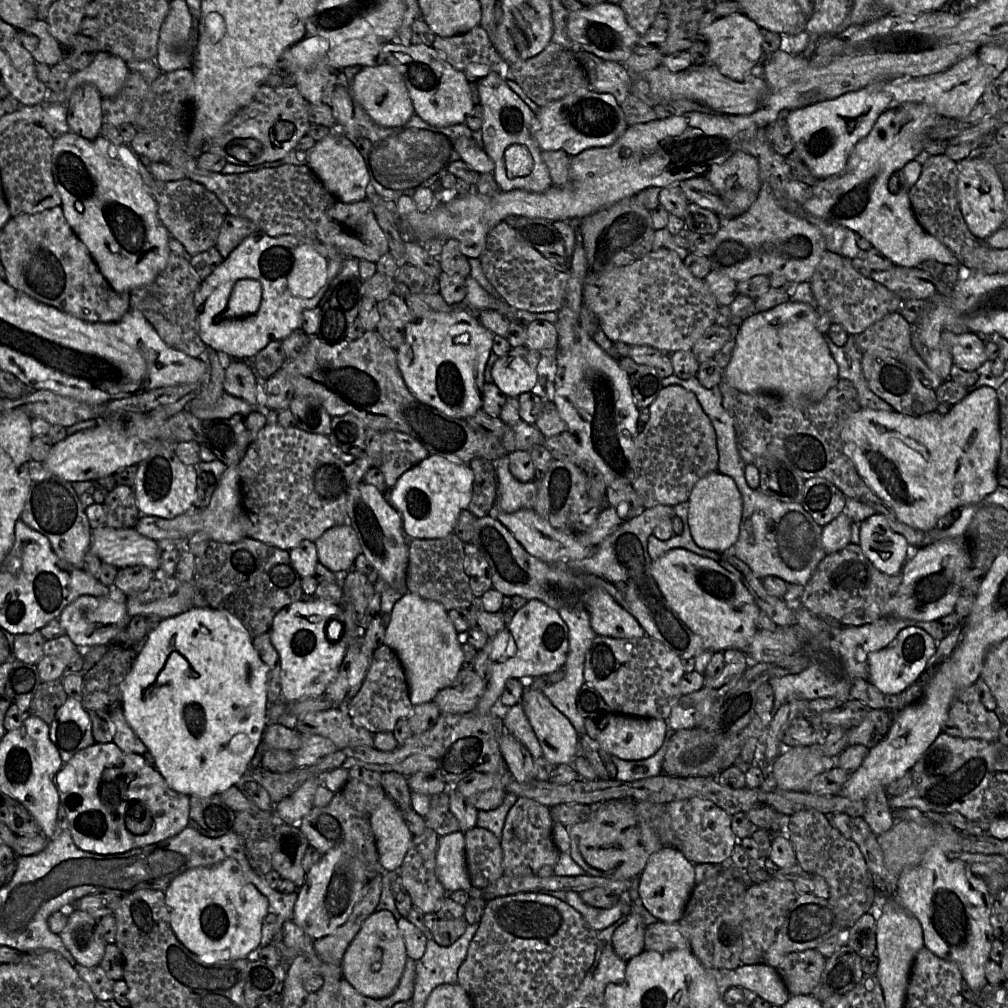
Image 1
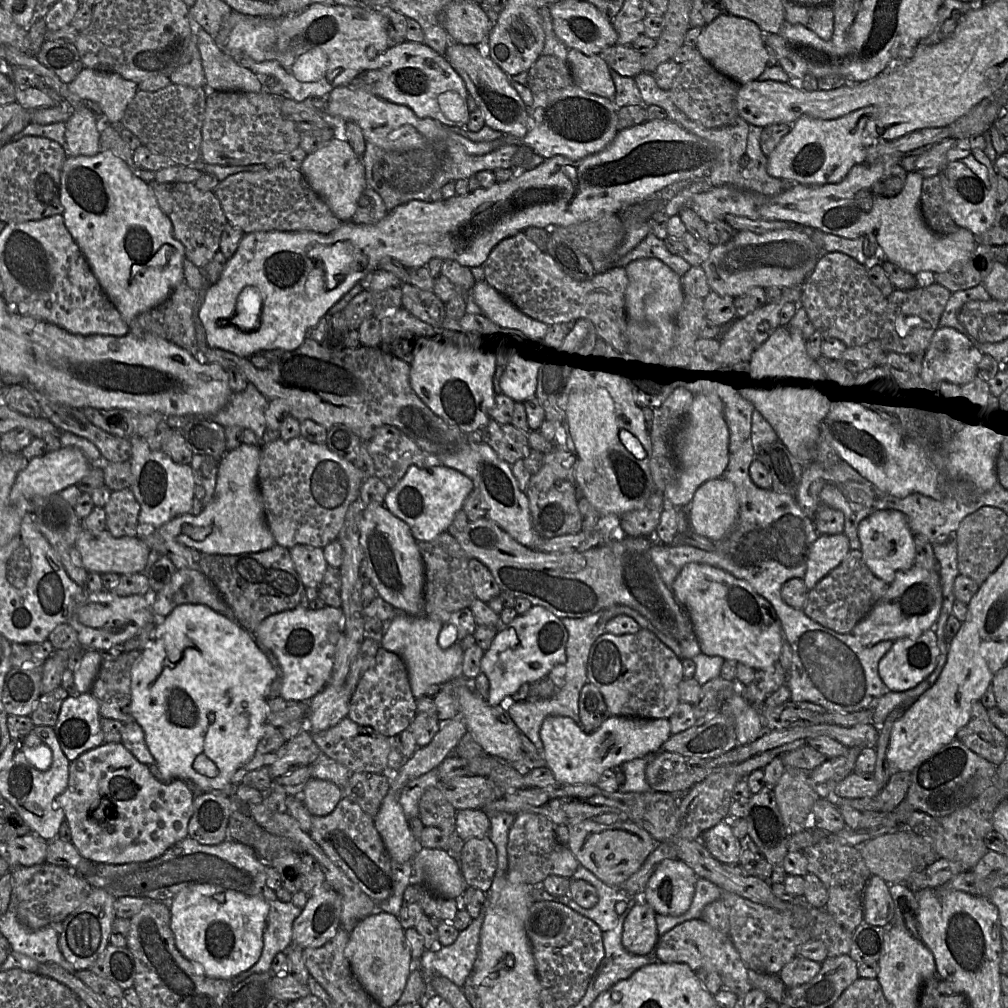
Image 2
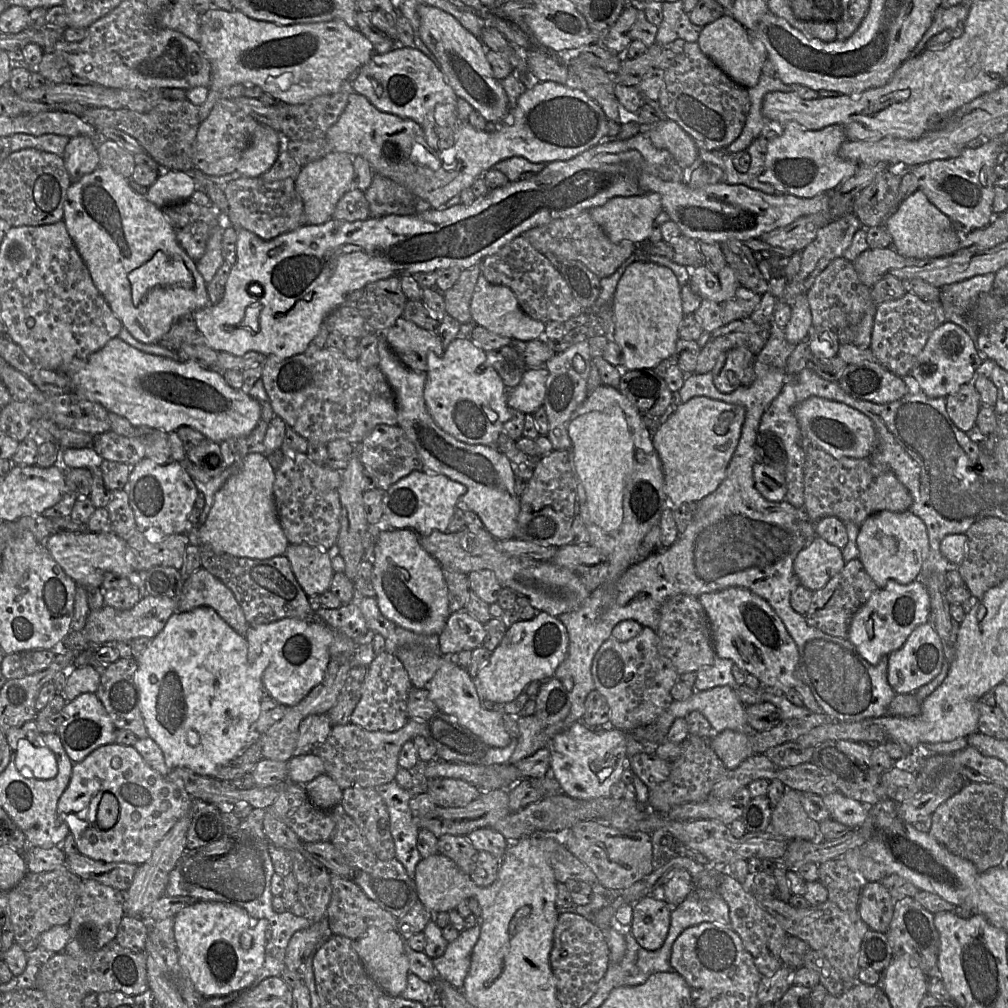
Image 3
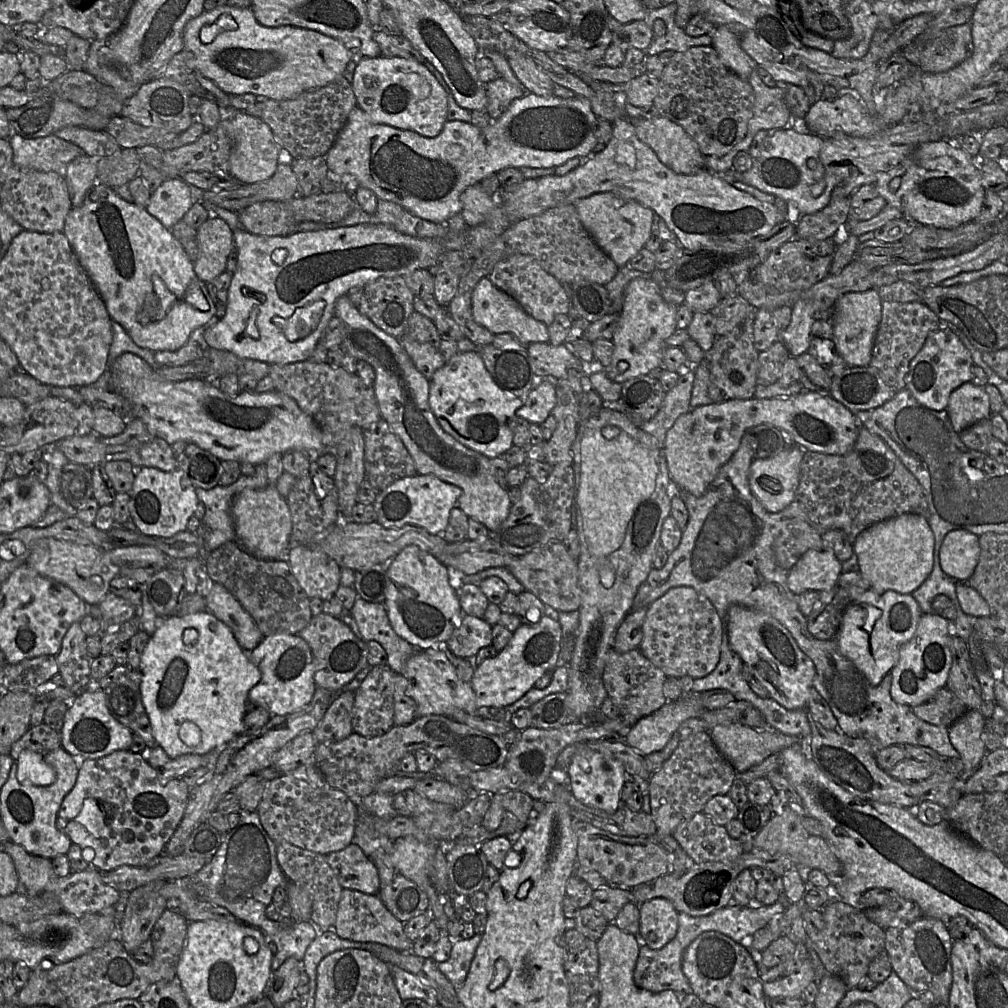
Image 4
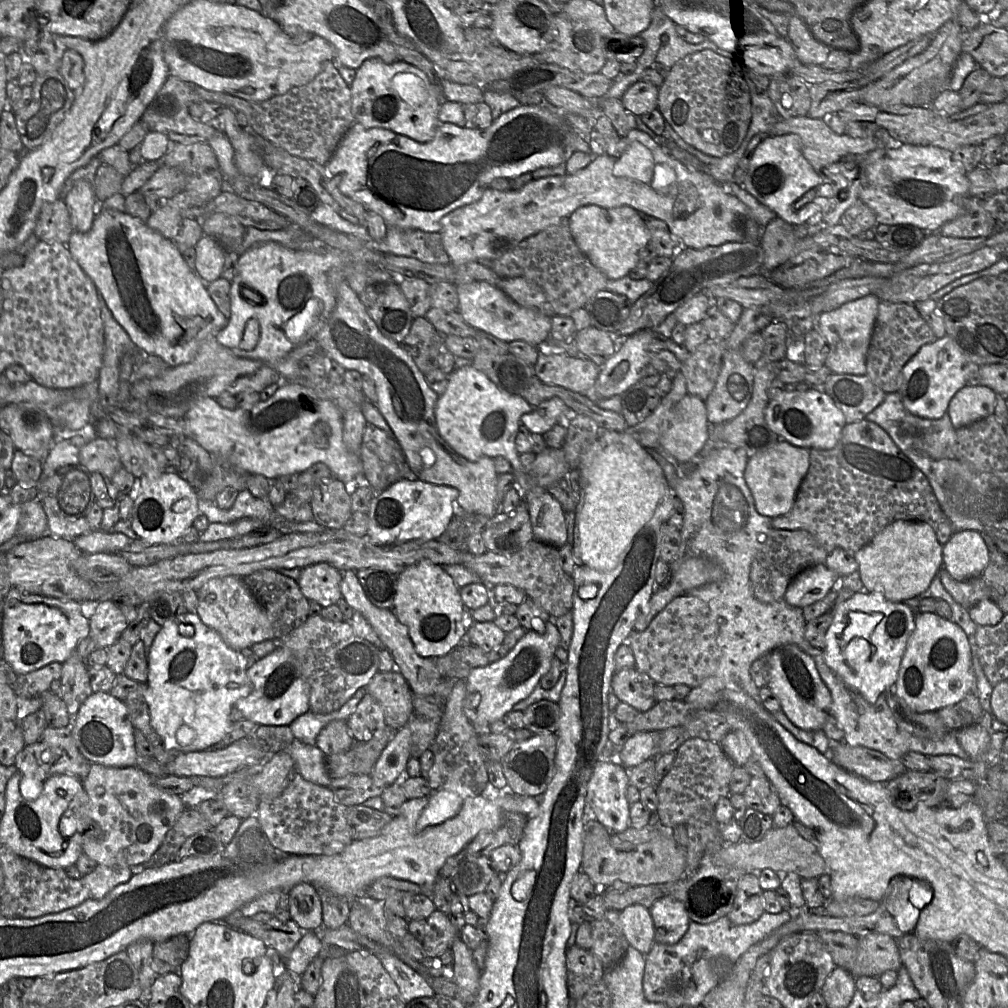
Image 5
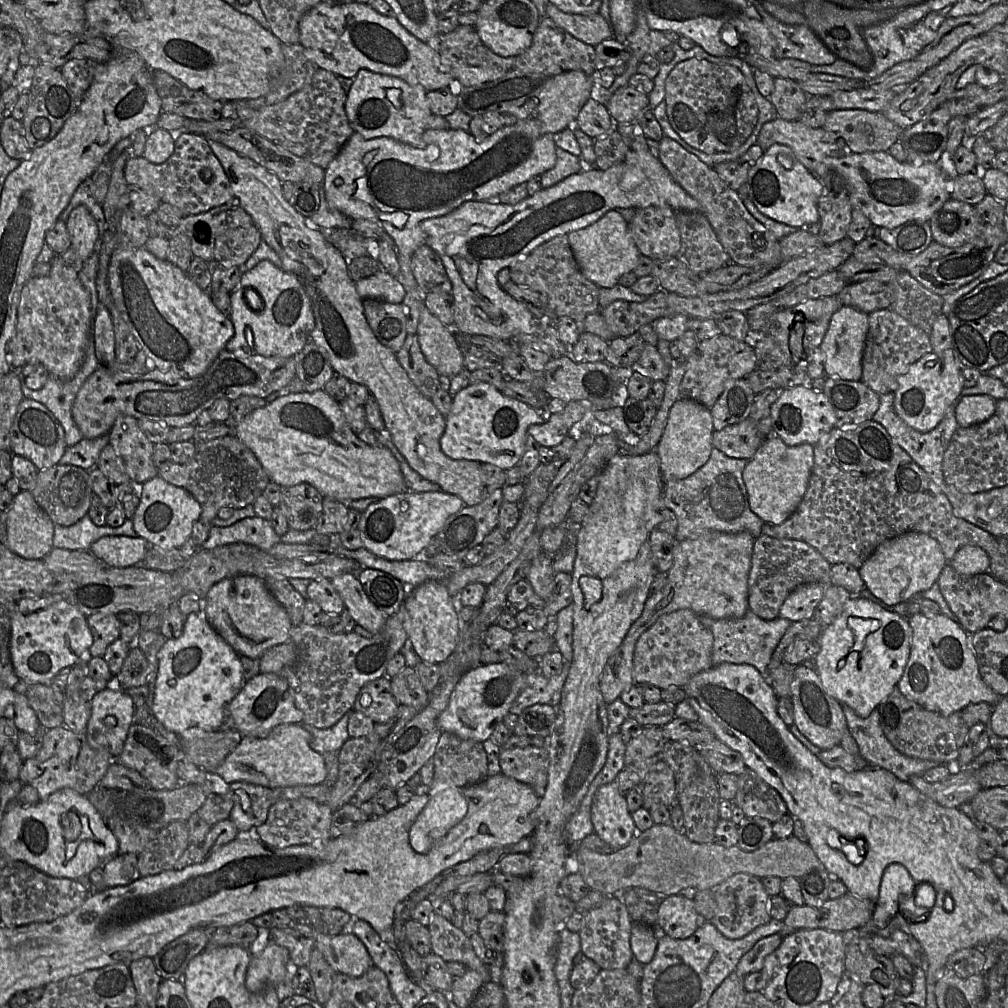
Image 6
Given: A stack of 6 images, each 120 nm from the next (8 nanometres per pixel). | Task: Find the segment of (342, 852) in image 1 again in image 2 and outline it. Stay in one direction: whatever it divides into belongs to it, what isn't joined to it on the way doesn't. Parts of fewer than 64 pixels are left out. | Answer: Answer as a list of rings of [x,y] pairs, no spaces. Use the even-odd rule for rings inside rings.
[[[326,883],[315,887],[300,915],[294,920],[292,941],[302,948],[318,948],[340,928],[341,901]]]

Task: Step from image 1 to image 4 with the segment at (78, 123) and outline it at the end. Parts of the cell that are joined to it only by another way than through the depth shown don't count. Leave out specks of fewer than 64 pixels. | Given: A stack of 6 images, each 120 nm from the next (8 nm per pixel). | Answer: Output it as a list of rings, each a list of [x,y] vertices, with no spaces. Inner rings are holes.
[[[82,153],[69,162],[65,174],[71,205],[79,207],[97,182],[96,159]]]

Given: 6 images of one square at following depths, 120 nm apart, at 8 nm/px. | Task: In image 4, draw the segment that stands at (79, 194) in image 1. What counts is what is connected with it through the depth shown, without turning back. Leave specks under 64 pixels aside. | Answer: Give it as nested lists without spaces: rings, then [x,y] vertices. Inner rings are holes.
[[[96,182],[83,204],[70,209],[63,233],[100,295],[111,320],[120,324],[139,347],[152,352],[175,351],[187,342],[194,329],[216,317],[215,304],[206,284],[196,275],[194,263],[171,230],[145,208],[123,200],[113,188]]]

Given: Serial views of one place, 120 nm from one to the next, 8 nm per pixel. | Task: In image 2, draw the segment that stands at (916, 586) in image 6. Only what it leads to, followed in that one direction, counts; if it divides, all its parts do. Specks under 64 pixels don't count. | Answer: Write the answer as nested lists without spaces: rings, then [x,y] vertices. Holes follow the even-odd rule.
[[[887,510],[871,514],[859,524],[858,536],[866,566],[882,581],[891,584],[898,572],[915,565],[914,534],[902,512]]]

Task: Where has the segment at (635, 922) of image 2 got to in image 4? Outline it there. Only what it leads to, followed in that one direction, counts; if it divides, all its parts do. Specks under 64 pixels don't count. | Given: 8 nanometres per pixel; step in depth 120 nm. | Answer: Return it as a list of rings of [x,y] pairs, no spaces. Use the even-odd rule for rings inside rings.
[[[654,898],[639,905],[639,936],[653,950],[662,949],[676,935],[678,914],[671,901]]]

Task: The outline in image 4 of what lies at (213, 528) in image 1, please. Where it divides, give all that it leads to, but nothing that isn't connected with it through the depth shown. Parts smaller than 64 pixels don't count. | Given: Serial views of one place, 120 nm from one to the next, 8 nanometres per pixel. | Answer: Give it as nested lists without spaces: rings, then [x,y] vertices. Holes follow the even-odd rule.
[[[276,485],[262,489],[244,489],[234,499],[231,514],[236,532],[236,542],[248,553],[262,560],[285,560],[291,548],[291,515],[286,500],[279,494]]]

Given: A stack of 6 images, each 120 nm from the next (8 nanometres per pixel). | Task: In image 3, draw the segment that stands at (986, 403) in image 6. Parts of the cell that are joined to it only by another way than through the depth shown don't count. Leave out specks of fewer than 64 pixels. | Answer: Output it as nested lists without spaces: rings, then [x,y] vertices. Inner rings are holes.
[[[973,382],[962,385],[959,390],[945,398],[946,411],[957,428],[968,434],[975,428],[981,397]]]

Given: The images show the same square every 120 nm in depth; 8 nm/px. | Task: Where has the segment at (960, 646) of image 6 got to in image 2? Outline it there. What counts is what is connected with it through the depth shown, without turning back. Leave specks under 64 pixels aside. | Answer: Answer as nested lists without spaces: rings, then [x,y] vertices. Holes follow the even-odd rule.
[[[933,629],[922,632],[918,637],[901,638],[893,642],[890,650],[878,664],[878,673],[891,692],[905,692],[915,688],[936,668],[940,651]]]

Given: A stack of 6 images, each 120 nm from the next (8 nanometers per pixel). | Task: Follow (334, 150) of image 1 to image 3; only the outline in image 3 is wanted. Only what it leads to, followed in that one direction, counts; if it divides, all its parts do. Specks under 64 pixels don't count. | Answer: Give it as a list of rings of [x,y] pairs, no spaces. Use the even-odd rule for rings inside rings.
[[[332,151],[325,157],[302,167],[295,179],[296,191],[300,195],[306,224],[318,225],[330,220],[338,201],[354,187],[354,163],[352,156]]]

